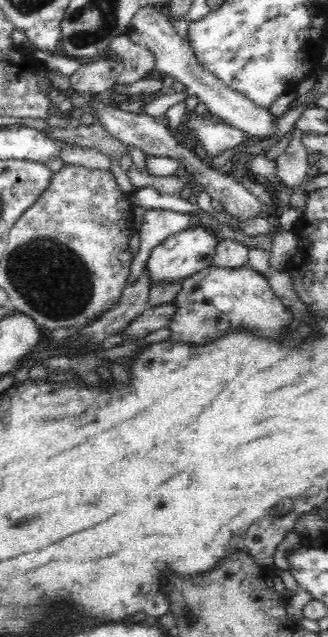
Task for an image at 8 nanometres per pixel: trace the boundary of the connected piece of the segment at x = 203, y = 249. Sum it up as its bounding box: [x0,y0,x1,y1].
[145,226,217,287]

